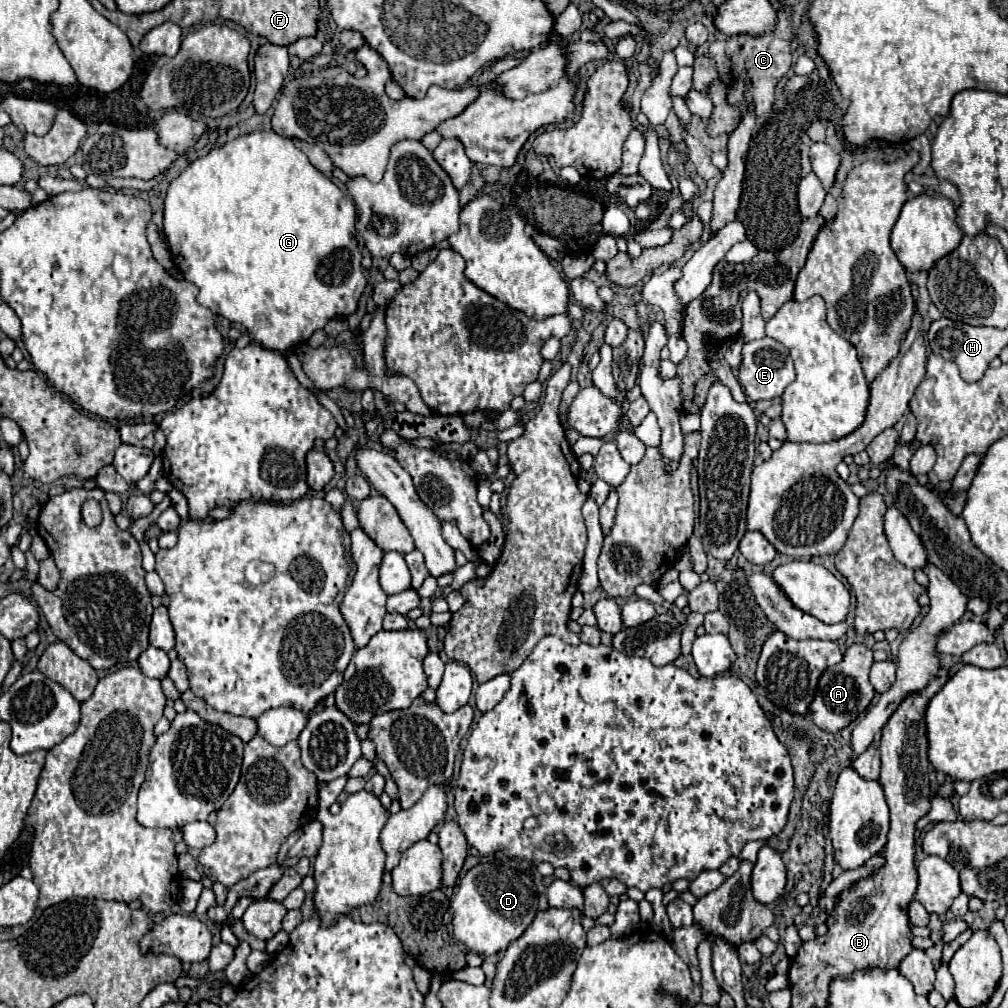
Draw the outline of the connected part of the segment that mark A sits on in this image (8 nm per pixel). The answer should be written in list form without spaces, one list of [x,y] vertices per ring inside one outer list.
[[[851,645],[843,653],[841,663],[831,665],[823,671],[823,675],[819,677],[813,701],[809,705],[809,713],[815,725],[819,725],[823,731],[837,733],[843,727],[847,727],[851,721],[855,721],[857,715],[867,709],[867,705],[871,703],[875,695],[875,689],[869,683],[871,665],[873,665],[873,651],[865,645]]]

